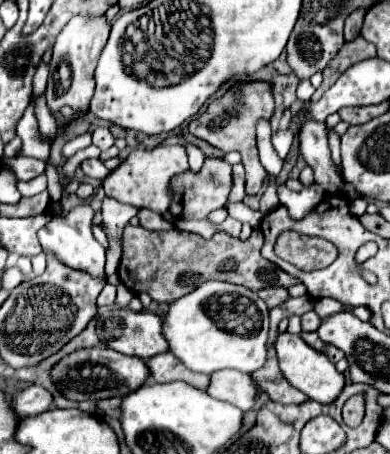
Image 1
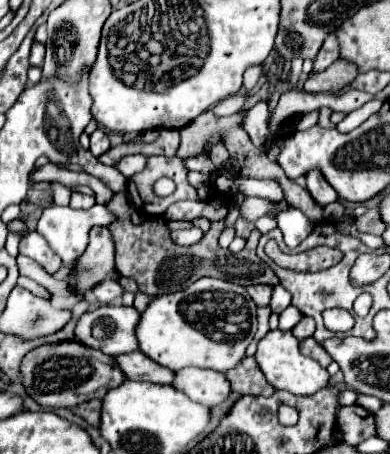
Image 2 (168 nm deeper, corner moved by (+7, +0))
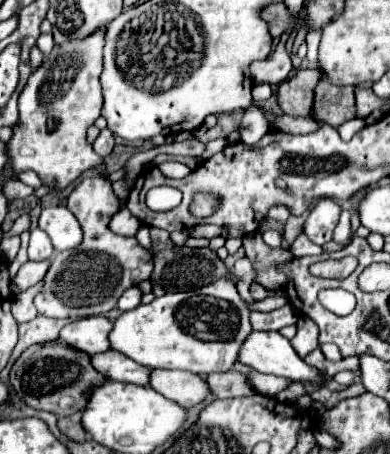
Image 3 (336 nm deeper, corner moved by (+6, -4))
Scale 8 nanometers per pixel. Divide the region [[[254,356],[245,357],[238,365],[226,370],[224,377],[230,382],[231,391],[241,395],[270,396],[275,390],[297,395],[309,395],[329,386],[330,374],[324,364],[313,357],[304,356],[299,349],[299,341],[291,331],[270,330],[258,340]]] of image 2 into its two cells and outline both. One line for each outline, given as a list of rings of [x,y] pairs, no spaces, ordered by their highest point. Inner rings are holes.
[[[270,330],[264,338],[258,340],[257,347],[254,359],[268,383],[275,390],[286,390],[286,392],[297,395],[309,395],[329,386],[328,381],[331,377],[326,371],[326,366],[318,363],[313,357],[304,356],[300,352],[299,341],[291,331]]]
[[[254,356],[245,357],[238,365],[226,370],[224,377],[230,382],[231,391],[241,395],[270,396],[275,392],[260,370]]]

